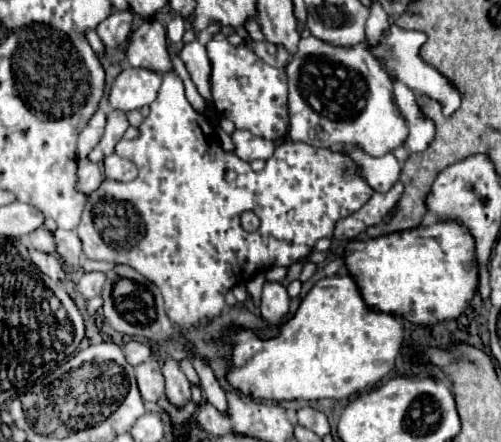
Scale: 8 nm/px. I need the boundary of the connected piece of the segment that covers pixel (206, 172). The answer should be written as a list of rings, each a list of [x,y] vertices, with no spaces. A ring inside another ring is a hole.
[[[174,69],[164,73],[158,97],[150,105],[150,115],[140,125],[140,137],[134,141],[120,139],[114,151],[136,163],[138,177],[130,183],[106,179],[88,195],[78,223],[82,251],[92,261],[130,261],[130,267],[162,291],[166,315],[180,327],[204,325],[218,317],[226,307],[226,293],[234,285],[250,281],[258,271],[274,265],[290,267],[306,257],[318,239],[332,237],[334,225],[342,219],[344,211],[346,217],[352,215],[374,193],[366,181],[356,175],[356,167],[348,155],[332,149],[316,149],[306,143],[282,143],[266,167],[254,173],[250,163],[220,147],[212,123],[188,103],[184,83]],[[244,211],[254,211],[260,217],[258,231],[246,233],[240,227],[240,215]]]

